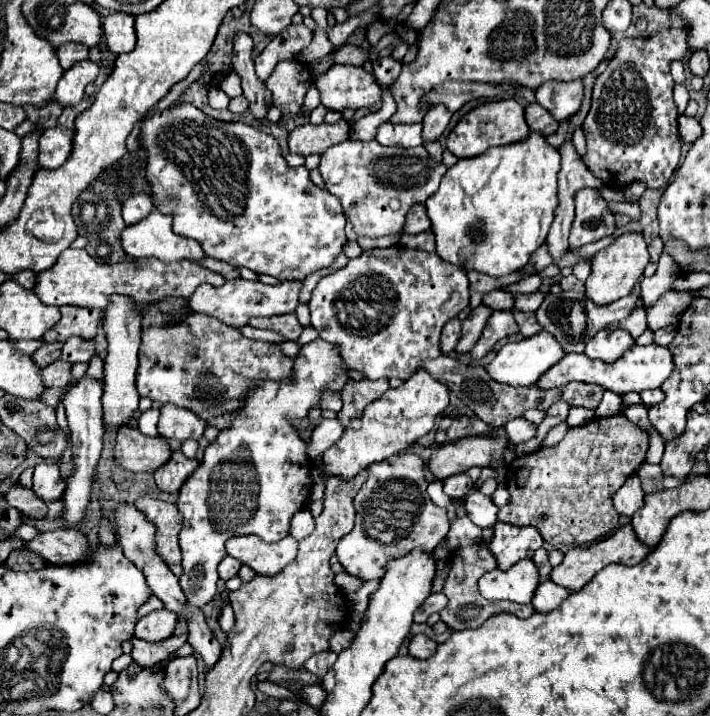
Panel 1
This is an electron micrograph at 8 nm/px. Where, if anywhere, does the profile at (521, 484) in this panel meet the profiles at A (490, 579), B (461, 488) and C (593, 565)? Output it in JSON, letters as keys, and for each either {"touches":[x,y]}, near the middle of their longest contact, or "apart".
{"A":"apart","B":"apart","C":{"touches":[593,542]}}

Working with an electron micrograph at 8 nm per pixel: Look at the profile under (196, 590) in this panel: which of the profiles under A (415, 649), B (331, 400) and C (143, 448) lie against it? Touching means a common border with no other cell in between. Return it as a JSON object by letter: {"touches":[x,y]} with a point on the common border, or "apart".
{"A":"apart","B":{"touches":[329,389]},"C":"apart"}

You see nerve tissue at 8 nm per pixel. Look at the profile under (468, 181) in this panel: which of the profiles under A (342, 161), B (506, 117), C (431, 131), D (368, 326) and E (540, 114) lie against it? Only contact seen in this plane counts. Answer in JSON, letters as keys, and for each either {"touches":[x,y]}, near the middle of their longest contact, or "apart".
{"A":{"touches":[438,187]},"B":{"touches":[496,146]},"C":"apart","D":{"touches":[449,262]},"E":{"touches":[538,132]}}

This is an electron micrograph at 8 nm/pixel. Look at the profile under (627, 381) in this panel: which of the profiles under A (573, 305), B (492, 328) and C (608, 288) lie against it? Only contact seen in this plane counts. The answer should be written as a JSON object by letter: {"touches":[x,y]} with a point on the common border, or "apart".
{"A":{"touches":[574,352]},"B":"apart","C":"apart"}

